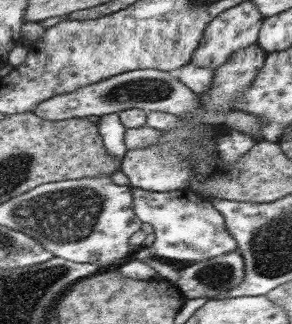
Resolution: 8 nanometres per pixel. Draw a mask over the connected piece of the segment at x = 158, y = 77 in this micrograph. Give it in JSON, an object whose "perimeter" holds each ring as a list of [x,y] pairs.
{"perimeter":[[[142,69],[141,71],[124,72],[120,75],[112,76],[110,79],[102,80],[100,83],[89,84],[89,86],[77,88],[77,90],[67,92],[66,94],[52,96],[52,99],[38,104],[38,108],[34,110],[33,114],[42,120],[58,121],[84,117],[100,118],[134,108],[143,113],[166,112],[166,114],[178,118],[185,116],[200,117],[200,121],[208,125],[214,124],[214,121],[218,120],[218,124],[226,124],[226,126],[230,126],[230,129],[240,131],[241,133],[248,133],[255,142],[263,140],[261,122],[256,116],[238,110],[226,111],[225,113],[219,110],[214,114],[212,109],[204,111],[202,106],[203,104],[200,105],[198,103],[196,94],[174,78],[172,74],[155,69]]]}

